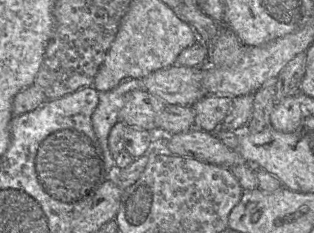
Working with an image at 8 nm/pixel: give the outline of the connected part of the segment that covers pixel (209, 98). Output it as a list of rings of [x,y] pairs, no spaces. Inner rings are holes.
[[[206,95],[191,108],[195,115],[195,127],[214,133],[232,107],[234,97]]]

